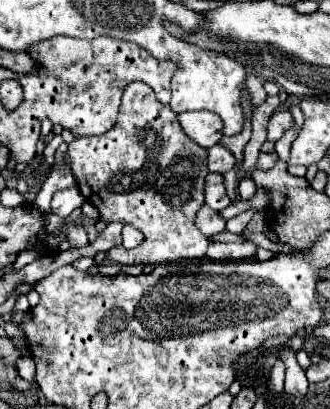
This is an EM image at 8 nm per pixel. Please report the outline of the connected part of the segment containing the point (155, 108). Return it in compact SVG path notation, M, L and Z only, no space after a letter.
M128 84L112 130L102 136L72 140L66 164L76 178L80 194L98 208L102 222L132 224L144 234L144 240L132 250L124 246L108 250L110 262L120 266L160 266L204 258L210 240L198 232L194 218L204 204L206 150L182 132L176 114L170 106L158 102L148 84Z

